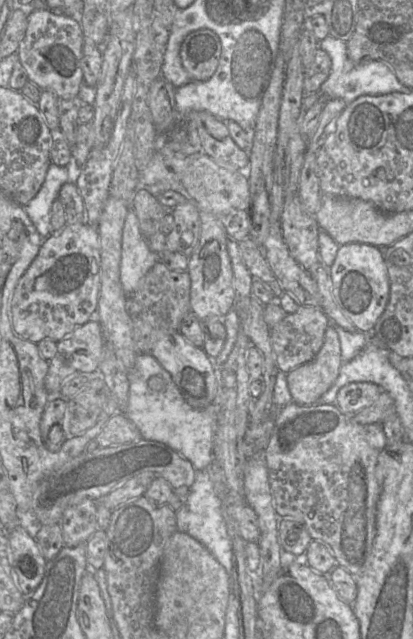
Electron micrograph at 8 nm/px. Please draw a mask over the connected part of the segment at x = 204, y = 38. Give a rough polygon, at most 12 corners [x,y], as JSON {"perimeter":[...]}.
{"perimeter":[[211,29],[186,36],[180,57],[192,81],[215,73],[222,45]]}

